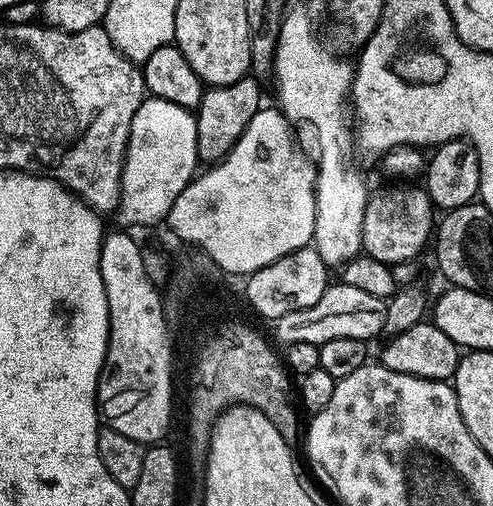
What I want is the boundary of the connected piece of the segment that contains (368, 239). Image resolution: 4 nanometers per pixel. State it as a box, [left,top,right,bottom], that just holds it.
[362,183,436,266]

